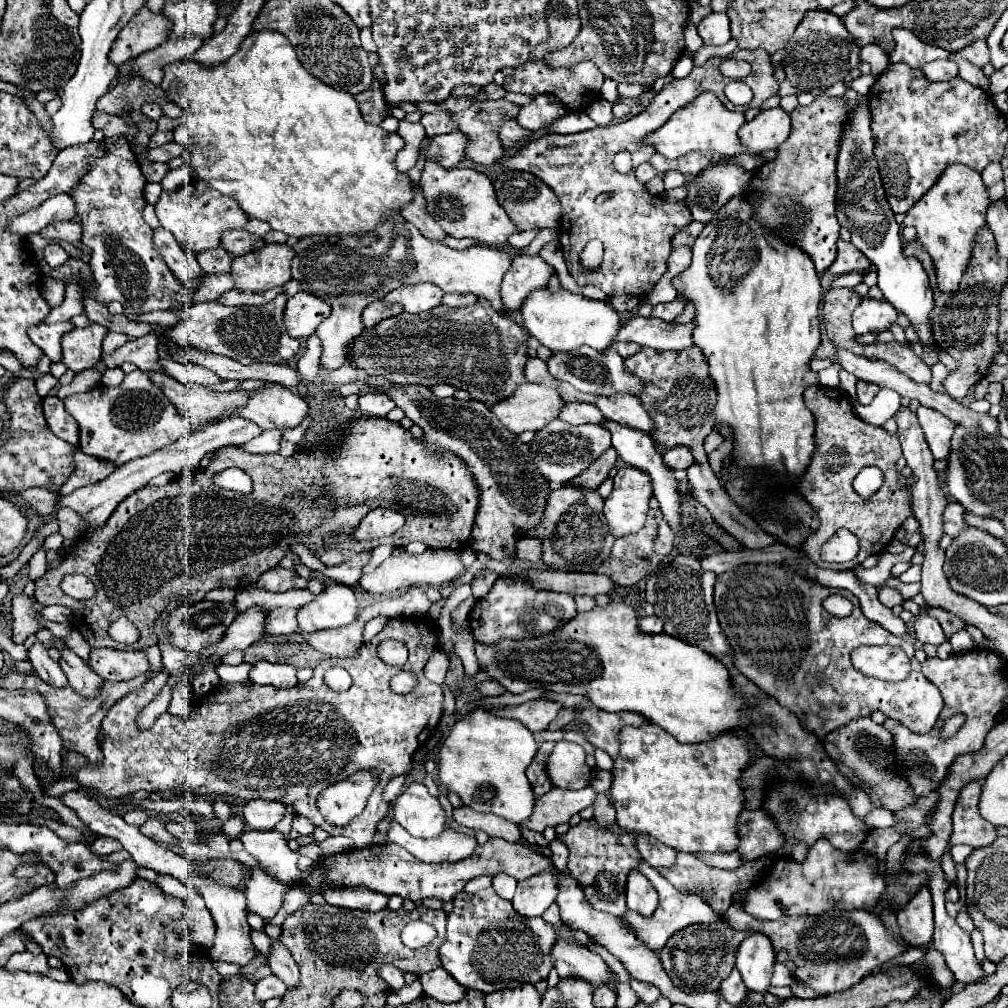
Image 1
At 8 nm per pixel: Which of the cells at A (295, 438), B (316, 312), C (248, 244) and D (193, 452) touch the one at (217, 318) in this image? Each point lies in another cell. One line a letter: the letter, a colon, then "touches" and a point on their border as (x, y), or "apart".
A: apart
B: touches (284, 324)
C: apart
D: apart

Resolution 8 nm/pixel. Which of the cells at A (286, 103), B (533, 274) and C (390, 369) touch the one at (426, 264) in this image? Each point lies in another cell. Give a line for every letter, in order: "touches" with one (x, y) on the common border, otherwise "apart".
A: touches (351, 235)
B: touches (500, 286)
C: touches (491, 304)

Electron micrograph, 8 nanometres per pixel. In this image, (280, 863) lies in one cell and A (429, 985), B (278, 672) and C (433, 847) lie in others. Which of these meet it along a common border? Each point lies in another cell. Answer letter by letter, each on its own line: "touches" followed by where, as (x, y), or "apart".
A: apart
B: apart
C: apart

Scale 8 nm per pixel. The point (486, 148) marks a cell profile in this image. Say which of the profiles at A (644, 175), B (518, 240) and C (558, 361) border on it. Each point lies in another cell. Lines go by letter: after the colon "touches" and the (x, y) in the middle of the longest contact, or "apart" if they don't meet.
A: apart
B: apart
C: apart

